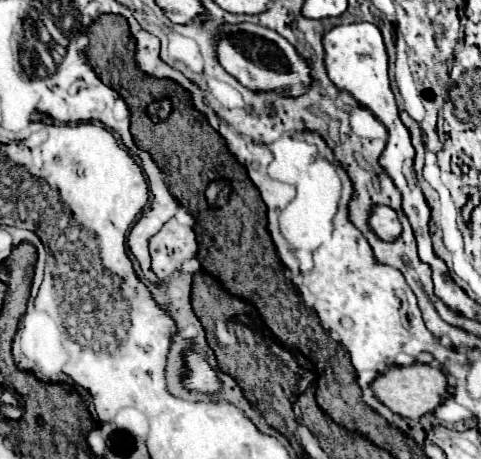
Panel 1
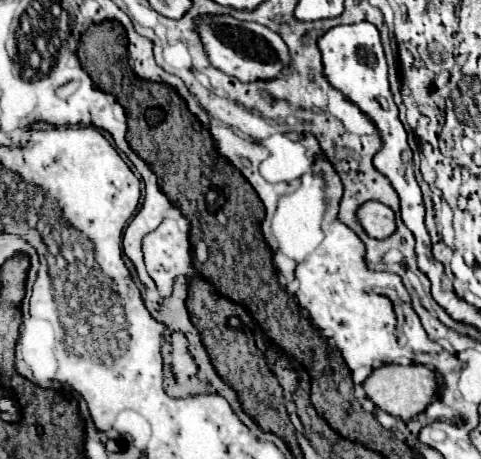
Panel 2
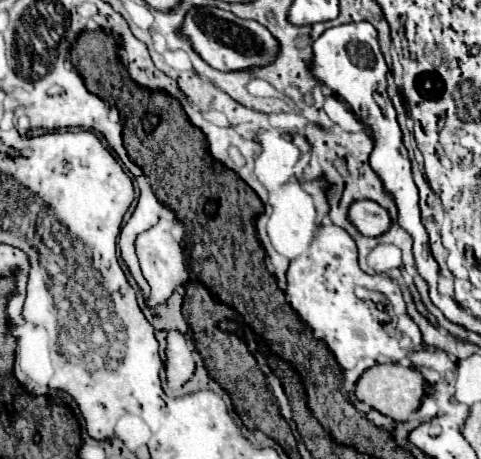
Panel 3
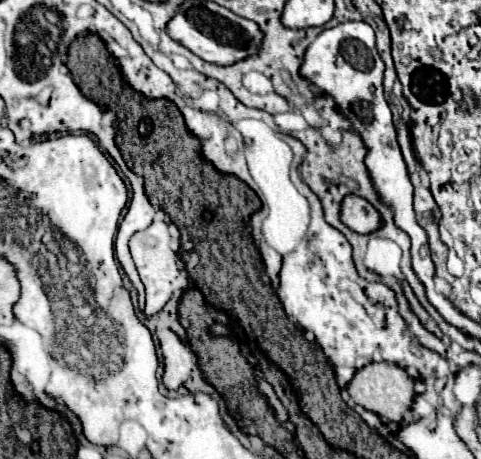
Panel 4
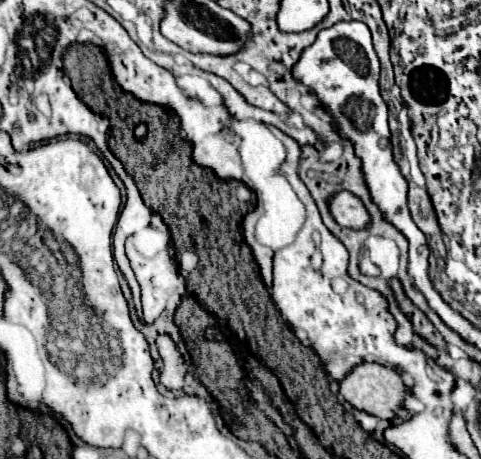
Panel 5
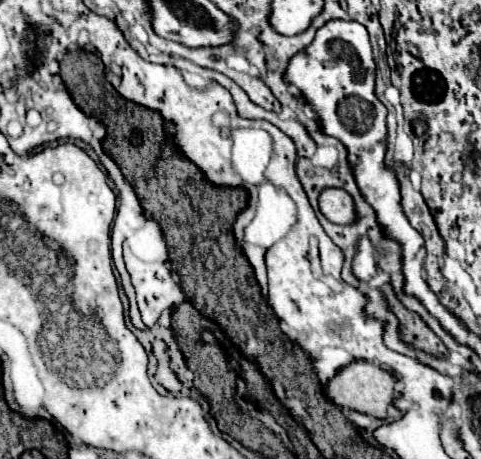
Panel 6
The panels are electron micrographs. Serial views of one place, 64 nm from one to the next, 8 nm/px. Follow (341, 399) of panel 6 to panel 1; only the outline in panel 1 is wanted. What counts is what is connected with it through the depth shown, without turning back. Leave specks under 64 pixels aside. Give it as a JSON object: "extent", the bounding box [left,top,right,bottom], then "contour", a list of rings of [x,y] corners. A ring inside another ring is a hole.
{"extent":[372,362,448,420],"contour":[[[420,362],[412,366],[388,368],[388,372],[380,372],[380,376],[376,376],[376,380],[372,382],[374,396],[394,414],[400,414],[402,418],[408,418],[408,420],[418,420],[420,416],[430,414],[446,398],[448,394],[446,390],[448,390],[446,374],[440,368],[432,368]]]}

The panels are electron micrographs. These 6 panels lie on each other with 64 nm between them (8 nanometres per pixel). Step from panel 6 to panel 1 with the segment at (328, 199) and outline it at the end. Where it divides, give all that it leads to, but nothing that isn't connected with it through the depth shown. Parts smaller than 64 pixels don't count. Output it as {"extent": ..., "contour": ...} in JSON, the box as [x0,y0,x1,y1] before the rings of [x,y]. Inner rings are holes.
{"extent":[368,206,402,242],"contour":[[[376,206],[372,208],[370,216],[368,216],[368,224],[372,228],[372,232],[380,238],[380,240],[386,240],[386,242],[392,242],[400,236],[402,232],[402,226],[398,222],[398,216],[392,208],[388,206]]]}

